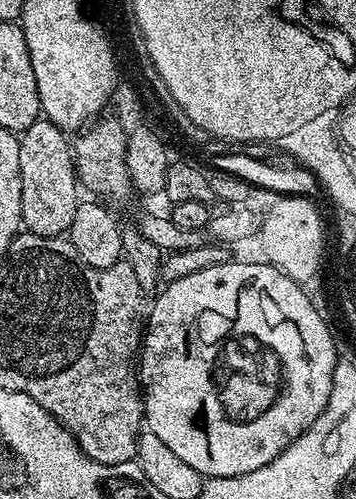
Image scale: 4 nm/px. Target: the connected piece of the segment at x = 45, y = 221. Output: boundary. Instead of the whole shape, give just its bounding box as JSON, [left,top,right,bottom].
[18,116,78,238]

